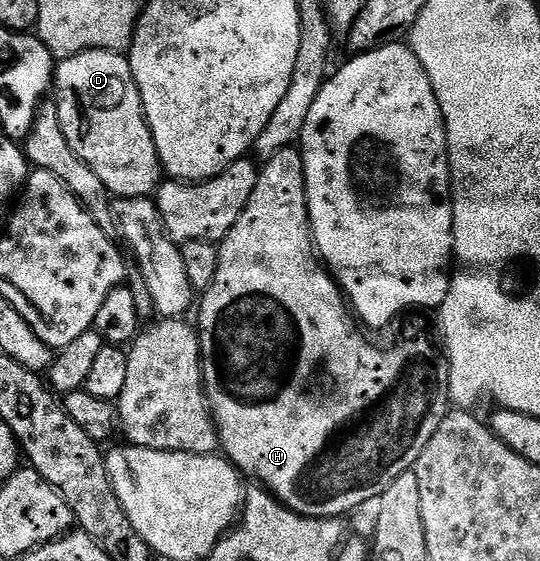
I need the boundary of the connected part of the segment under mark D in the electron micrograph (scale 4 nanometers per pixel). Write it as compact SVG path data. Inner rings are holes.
M88 49L70 57L60 58L56 62L52 88L57 89L55 104L59 111L59 127L71 143L71 151L99 175L103 187L117 199L122 197L149 197L156 194L158 185L163 180L163 170L151 127L145 118L143 99L135 83L135 75L129 66L125 53L116 53L106 49Z

